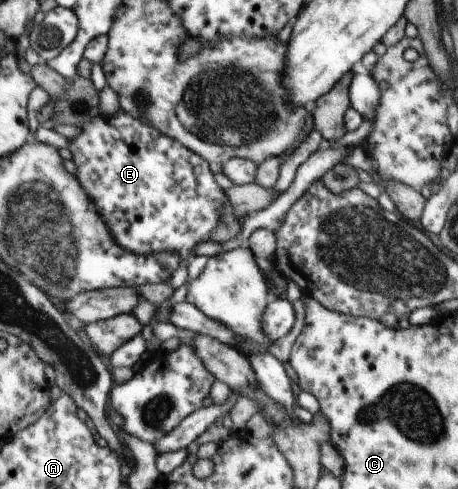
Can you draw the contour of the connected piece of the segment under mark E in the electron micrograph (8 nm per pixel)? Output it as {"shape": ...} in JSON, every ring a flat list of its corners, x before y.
{"shape":[[122,108,110,117,99,114,80,127,84,131,72,139,68,148,78,167,78,173,74,176,95,202,115,241,134,254,176,251,181,260,191,260,196,243,210,240,224,201,228,201,225,190,214,180,215,174,210,171,209,162,181,142,158,132,152,125,133,118]]}

